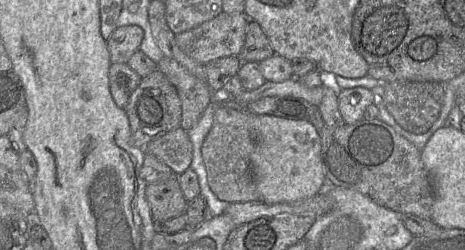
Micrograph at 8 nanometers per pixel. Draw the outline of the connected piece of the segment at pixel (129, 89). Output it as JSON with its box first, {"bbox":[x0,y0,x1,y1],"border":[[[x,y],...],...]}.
{"bbox":[108,63,142,109],"border":[[[111,63],[108,76],[111,96],[124,109],[142,78],[126,63]]]}

